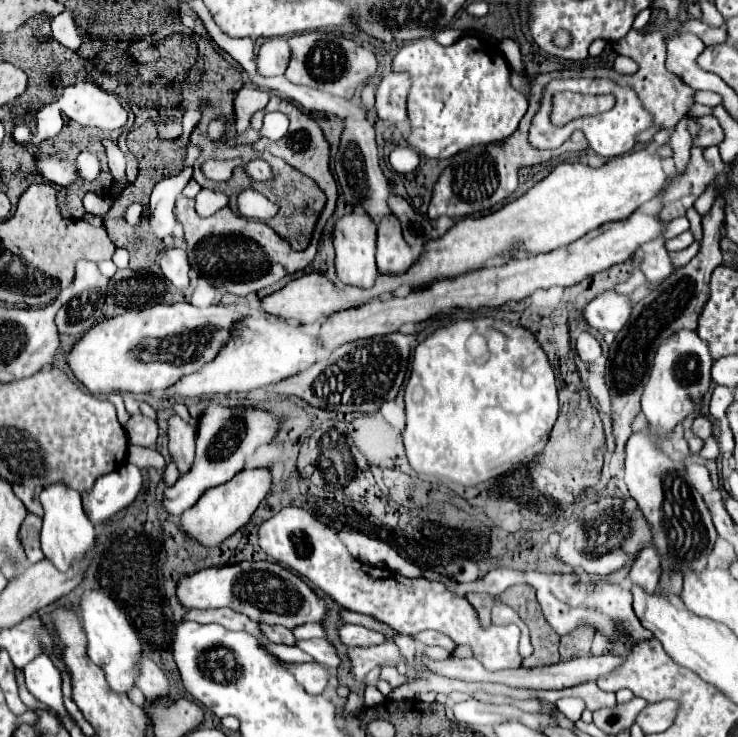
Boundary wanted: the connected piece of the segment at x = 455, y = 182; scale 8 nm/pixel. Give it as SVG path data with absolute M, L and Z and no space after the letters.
M563 69L563 71L553 71L553 73L545 73L545 75L537 75L533 79L529 77L521 77L517 73L511 73L511 85L515 85L517 91L525 93L529 97L529 109L525 113L525 117L521 119L517 131L505 139L505 147L493 147L493 145L473 145L467 151L459 153L453 163L441 173L437 185L433 187L433 197L429 203L429 219L437 219L437 217L453 217L453 219L461 219L461 217L485 217L487 213L495 213L497 209L501 209L501 201L505 201L509 195L513 195L517 191L517 169L519 167L527 167L527 165L535 165L535 163L543 163L549 157L567 153L567 151L583 151L587 149L587 140L581 131L575 131L559 149L535 149L529 141L529 127L531 121L535 117L535 113L539 111L539 101L541 101L541 93L545 89L545 85L551 79L559 79L559 77L569 77L569 75L585 75L583 71L571 71L571 69Z

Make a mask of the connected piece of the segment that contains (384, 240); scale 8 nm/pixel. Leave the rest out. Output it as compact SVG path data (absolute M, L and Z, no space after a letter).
M395 215L385 217L377 227L377 267L381 275L405 273L417 261L411 247L401 237Z

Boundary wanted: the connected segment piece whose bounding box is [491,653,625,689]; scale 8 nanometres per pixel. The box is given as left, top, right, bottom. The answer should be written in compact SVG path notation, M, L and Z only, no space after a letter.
M587 655L587 657L577 657L571 659L567 663L557 663L557 665L549 665L549 667L535 667L535 669L507 669L507 671L495 671L491 673L491 681L497 683L505 683L509 687L529 687L529 689L565 689L565 687L575 687L587 681L597 681L601 675L609 673L611 669L617 669L619 665L623 665L625 657L619 655Z

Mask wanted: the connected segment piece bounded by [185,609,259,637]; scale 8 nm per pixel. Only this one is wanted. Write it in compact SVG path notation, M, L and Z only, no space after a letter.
M203 609L203 611L187 611L185 619L191 619L191 621L197 621L201 625L207 625L207 623L219 623L227 629L233 629L233 631L247 631L251 635L257 635L259 637L259 625L255 621L251 621L249 617L243 617L241 613L235 613L231 609Z

